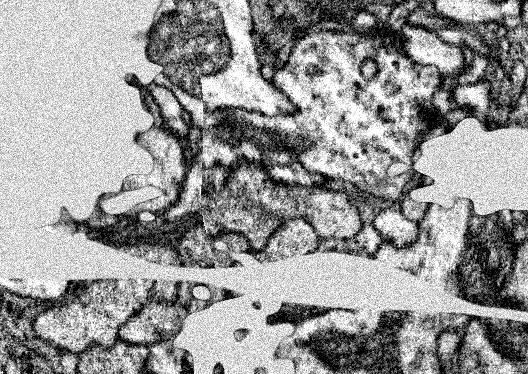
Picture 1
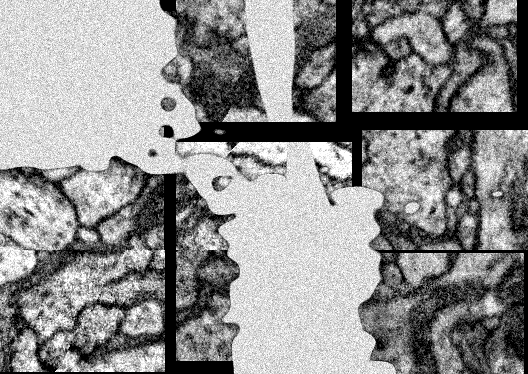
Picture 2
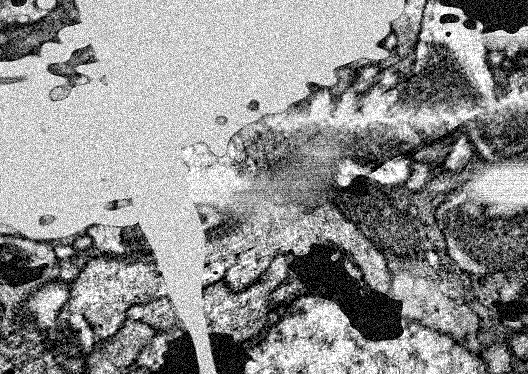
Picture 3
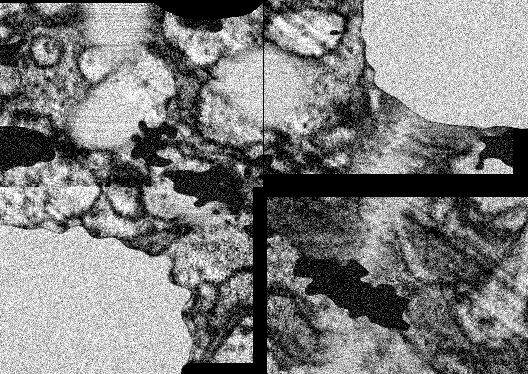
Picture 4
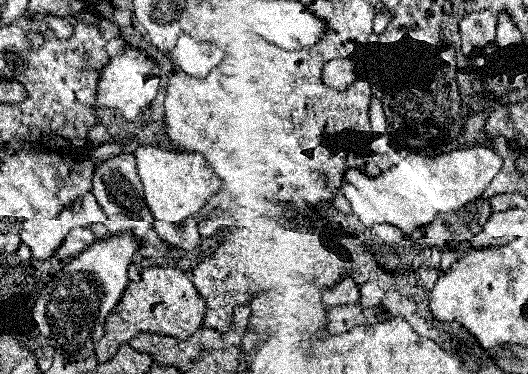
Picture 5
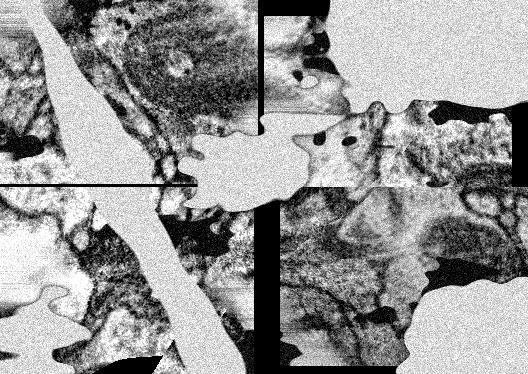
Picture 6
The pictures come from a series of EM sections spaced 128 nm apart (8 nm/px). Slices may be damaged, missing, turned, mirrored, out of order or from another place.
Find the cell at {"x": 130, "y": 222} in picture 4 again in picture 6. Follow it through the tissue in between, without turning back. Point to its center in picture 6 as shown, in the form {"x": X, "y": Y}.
{"x": 482, "y": 203}

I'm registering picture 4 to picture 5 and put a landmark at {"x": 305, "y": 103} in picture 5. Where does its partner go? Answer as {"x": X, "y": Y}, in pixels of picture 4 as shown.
{"x": 308, "y": 109}

